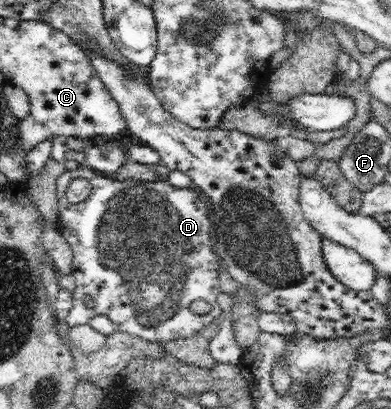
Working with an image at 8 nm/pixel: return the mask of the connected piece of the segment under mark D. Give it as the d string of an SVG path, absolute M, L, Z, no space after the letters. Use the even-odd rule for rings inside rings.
M90 166L66 169L56 182L60 207L58 230L73 252L72 277L75 279L71 292L73 303L65 318L69 328L89 324L98 314L104 314L112 321L115 330L127 332L148 342L158 342L163 347L170 340L192 338L206 325L218 322L225 316L216 296L220 293L219 271L223 269L213 250L210 237L210 211L194 186L174 187L168 179L139 182L135 179L114 179L99 175ZM75 178L85 178L92 185L91 193L84 202L72 204L67 199L66 189ZM204 299L212 307L207 314L195 314L190 303Z

